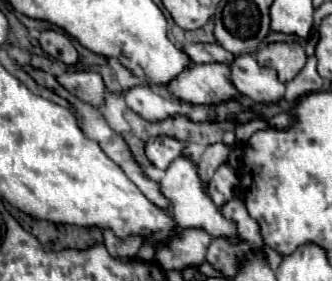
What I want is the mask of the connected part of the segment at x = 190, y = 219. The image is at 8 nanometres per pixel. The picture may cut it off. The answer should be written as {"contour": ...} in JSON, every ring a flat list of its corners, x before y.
{"contour":[[181,155,181,159,175,159,175,161,167,167,165,177,161,179,161,191,163,191,163,195,173,203,173,209,171,209,171,215,173,215,173,219,175,219,173,235,179,235,181,231,195,227,195,229,207,231,211,237,225,237,231,245,241,243,235,221,227,219,227,217,223,215,221,207,213,203,209,191,203,187,203,181,201,181,201,177,199,177,199,173,197,173,197,165,195,165,189,157]]}

